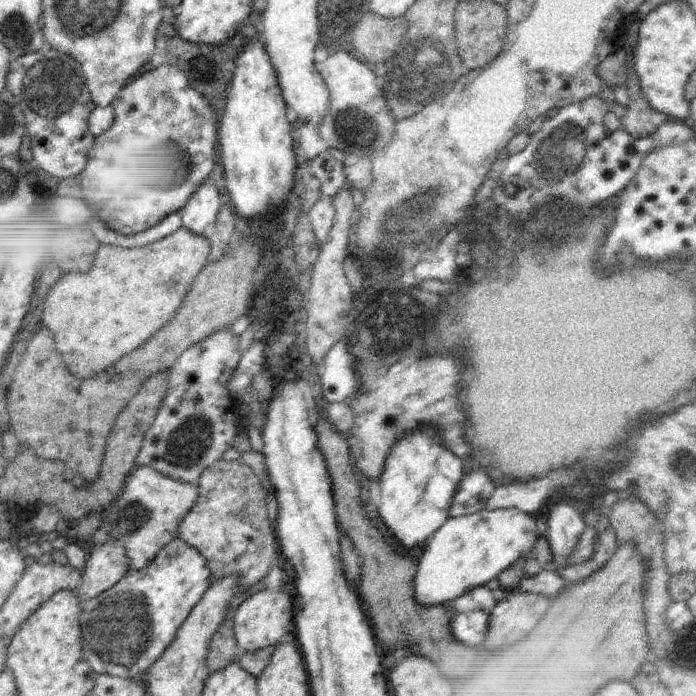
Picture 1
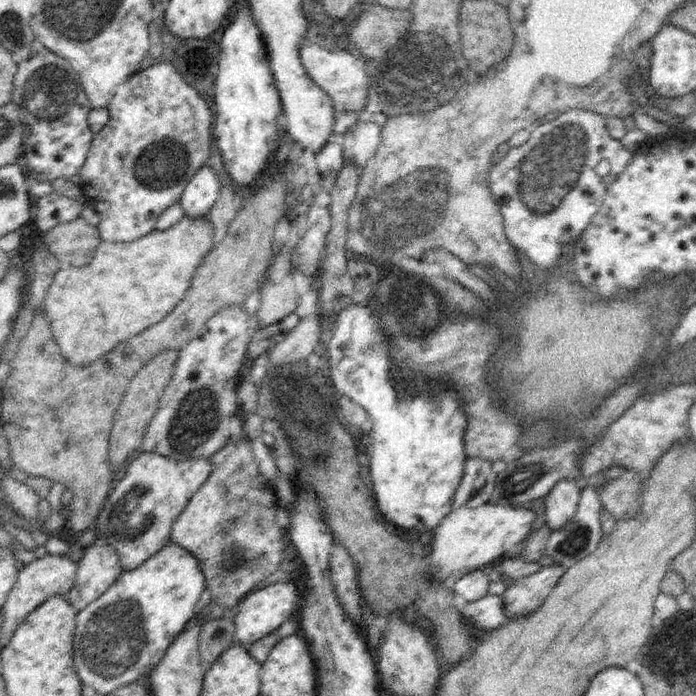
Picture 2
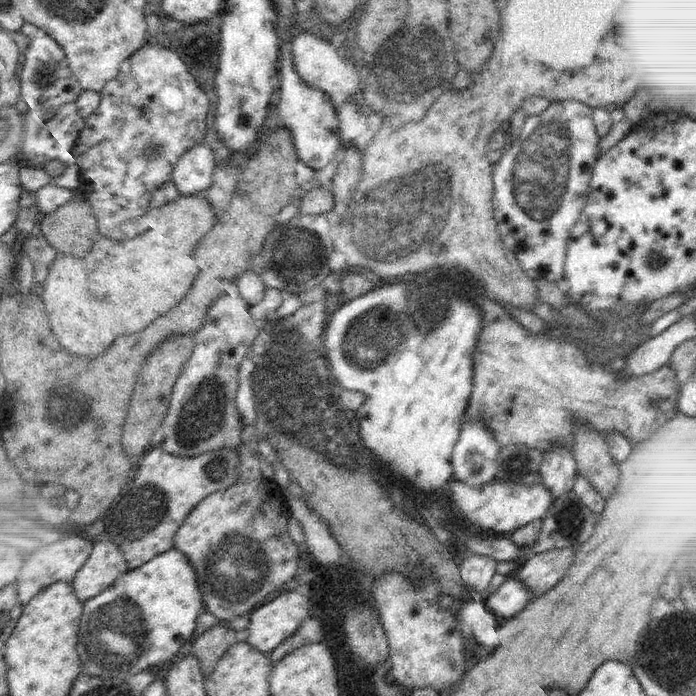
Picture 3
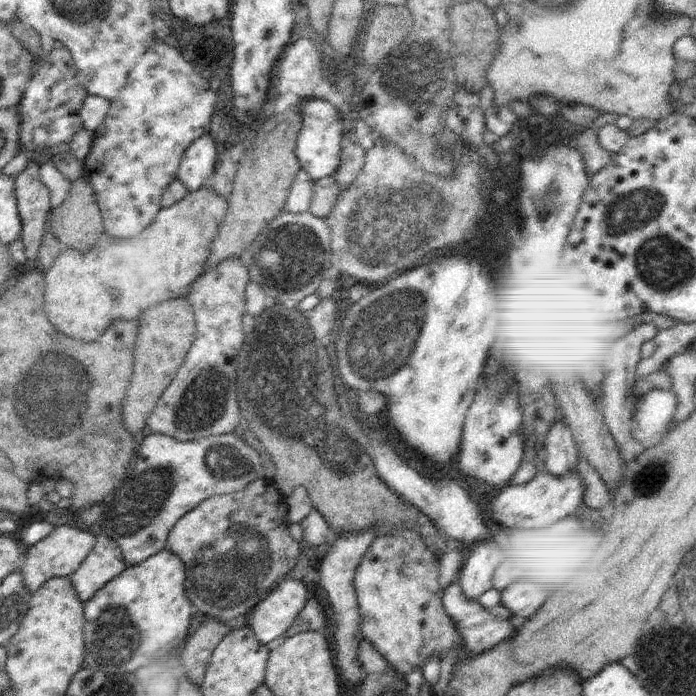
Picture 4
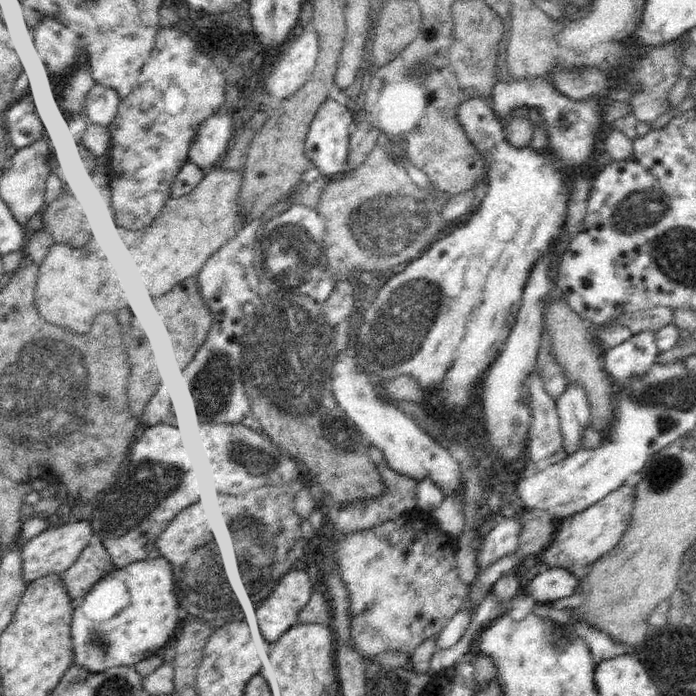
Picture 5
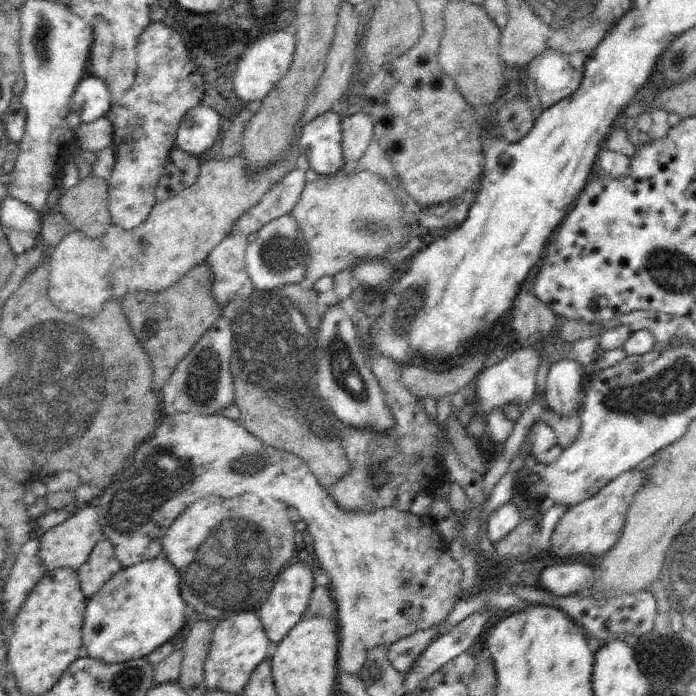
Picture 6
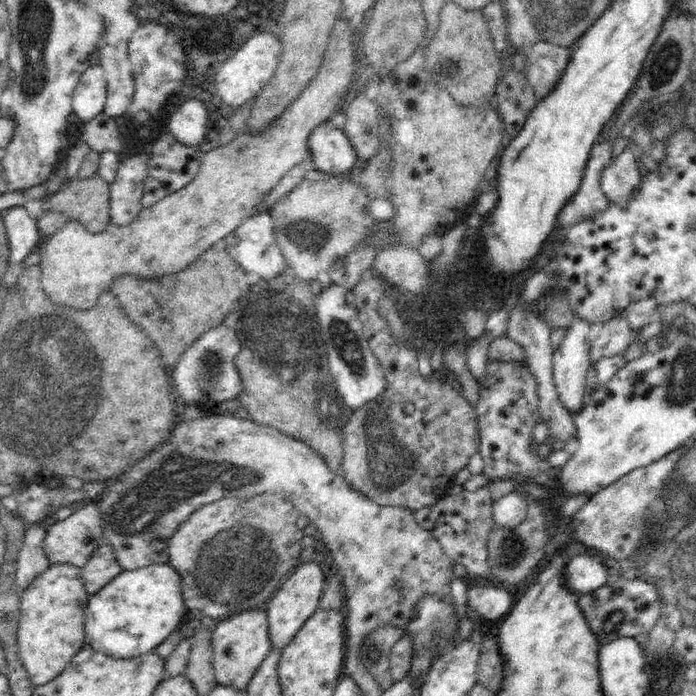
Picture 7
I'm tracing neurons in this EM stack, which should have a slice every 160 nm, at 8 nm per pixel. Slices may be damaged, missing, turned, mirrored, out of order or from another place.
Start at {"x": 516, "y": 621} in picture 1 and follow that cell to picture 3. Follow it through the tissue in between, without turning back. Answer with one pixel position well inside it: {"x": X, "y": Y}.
{"x": 542, "y": 574}

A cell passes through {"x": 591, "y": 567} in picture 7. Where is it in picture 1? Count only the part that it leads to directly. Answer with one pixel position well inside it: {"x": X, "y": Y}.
{"x": 470, "y": 629}

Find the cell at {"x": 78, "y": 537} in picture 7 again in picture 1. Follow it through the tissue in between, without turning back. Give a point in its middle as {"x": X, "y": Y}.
{"x": 40, "y": 582}

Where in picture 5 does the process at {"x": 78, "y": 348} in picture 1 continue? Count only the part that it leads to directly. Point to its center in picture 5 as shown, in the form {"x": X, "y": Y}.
{"x": 108, "y": 276}

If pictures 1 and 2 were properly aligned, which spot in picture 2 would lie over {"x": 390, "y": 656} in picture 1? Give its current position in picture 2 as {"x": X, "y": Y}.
{"x": 387, "y": 651}

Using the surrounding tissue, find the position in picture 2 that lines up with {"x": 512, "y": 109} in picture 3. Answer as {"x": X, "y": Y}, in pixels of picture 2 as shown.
{"x": 523, "y": 119}

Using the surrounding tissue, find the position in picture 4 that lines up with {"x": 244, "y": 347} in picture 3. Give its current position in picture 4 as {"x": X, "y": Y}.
{"x": 238, "y": 345}

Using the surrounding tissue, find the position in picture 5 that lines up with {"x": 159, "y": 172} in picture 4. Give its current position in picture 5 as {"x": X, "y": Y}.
{"x": 169, "y": 168}

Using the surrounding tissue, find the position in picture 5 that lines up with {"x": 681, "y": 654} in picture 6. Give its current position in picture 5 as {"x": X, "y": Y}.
{"x": 689, "y": 651}

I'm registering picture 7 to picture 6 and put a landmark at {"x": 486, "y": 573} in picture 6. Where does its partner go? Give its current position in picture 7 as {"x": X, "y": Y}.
{"x": 487, "y": 574}

